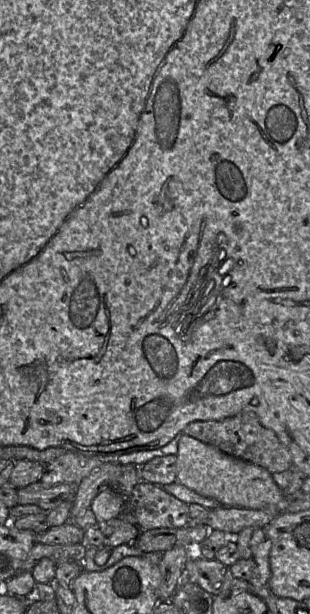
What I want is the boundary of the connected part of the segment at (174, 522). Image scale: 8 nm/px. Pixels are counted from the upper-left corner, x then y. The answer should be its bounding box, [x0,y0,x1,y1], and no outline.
[131,481,190,531]

